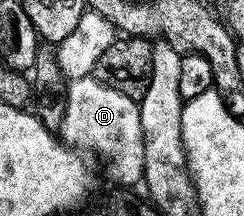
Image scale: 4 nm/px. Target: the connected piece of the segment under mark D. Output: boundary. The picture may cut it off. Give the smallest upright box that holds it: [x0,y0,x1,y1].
[58,75,144,187]

